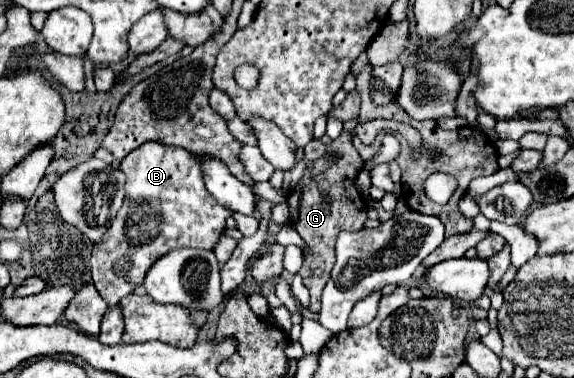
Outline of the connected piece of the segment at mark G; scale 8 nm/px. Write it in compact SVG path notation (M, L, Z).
M343 130L341 136L337 140L333 140L329 146L323 146L321 140L311 140L305 146L305 156L309 160L307 166L311 166L311 162L315 158L321 158L327 152L339 152L341 156L327 172L319 174L315 180L309 178L309 170L307 170L305 176L301 178L301 182L287 196L289 210L291 210L291 222L293 222L295 230L299 232L299 236L307 242L307 250L303 252L301 276L303 276L303 284L309 288L309 294L311 294L311 302L309 302L311 312L317 312L321 308L319 298L321 298L321 292L333 270L337 234L341 230L361 230L367 220L365 198L359 194L359 190L355 186L355 178L363 168L363 160L357 154L357 150L353 148L351 138L353 138L353 132Z

